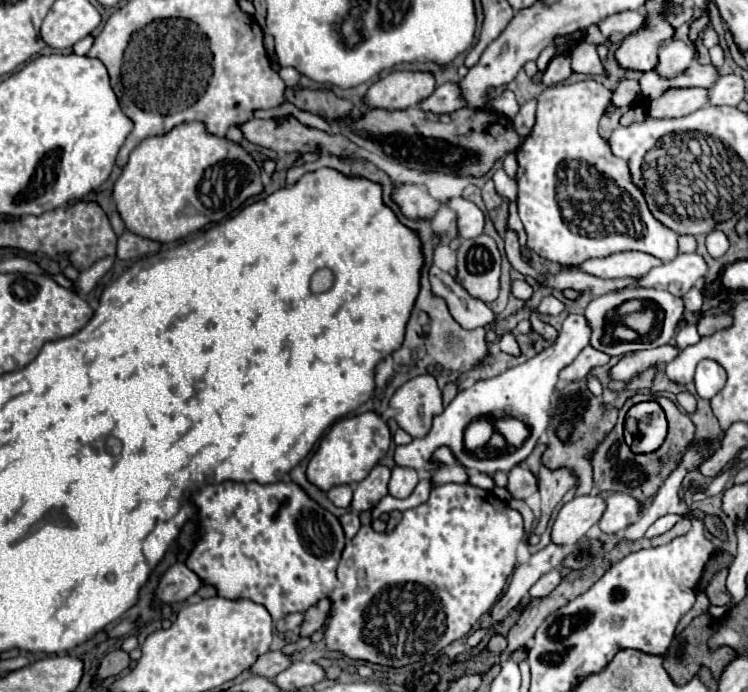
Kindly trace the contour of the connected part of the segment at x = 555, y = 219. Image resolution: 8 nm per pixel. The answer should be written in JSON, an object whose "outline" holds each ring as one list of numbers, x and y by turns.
{"outline":[[589,79,545,89,537,101,537,123,517,149,517,207,527,233,527,247,559,265,577,265,591,257,607,257,629,249,651,253,665,263,671,261,677,255,677,233,653,217,643,191,631,181,629,161,615,157,609,141,597,131,603,109,611,101,611,91]]}

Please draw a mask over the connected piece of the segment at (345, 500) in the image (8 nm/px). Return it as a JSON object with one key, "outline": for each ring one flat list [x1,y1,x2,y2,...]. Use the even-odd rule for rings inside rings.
{"outline":[[335,485,327,491,327,497,337,505,337,507,349,507,351,503,351,485]]}

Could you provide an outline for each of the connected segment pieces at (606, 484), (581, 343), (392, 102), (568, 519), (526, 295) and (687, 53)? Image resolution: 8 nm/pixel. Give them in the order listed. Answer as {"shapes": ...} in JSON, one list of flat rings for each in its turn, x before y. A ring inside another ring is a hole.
{"shapes":[[[655,397,655,401,663,407,663,411,667,415,667,421,669,421,667,437,665,437,663,445,657,451,645,453,645,455,637,455,637,453,633,453,627,447,627,443,623,439,623,429,621,429,623,427,623,409,621,409,621,419,615,425,613,433,607,437,607,441,601,443,601,447,593,455,593,473,595,473,595,485,597,485,597,489,627,493,633,499,637,499,637,503,641,505,641,511,647,509,649,497,653,497,659,491,659,487,663,485,663,481,677,469,677,465,681,463,687,447,695,439,695,425,693,425,693,421,691,421,691,417,687,413,681,413,665,397]],[[567,315,567,319,563,321,563,329,561,335,557,337,555,345,551,345,549,349,545,349,543,353,535,355,533,359,529,359,527,363,507,369,505,373,493,377,493,379,483,379,477,381,473,387,461,391,449,405,447,409,433,419,433,427,429,431,429,435,425,439,413,439,413,443,409,445,399,445,395,449,395,465,399,467,411,467,411,469,423,469,425,465,429,465,429,459,433,455,433,451,441,445,449,445,453,449,453,453,461,459,461,463,465,463,467,469,477,469,481,473,497,473,497,471,511,471,517,463,525,461,529,457,529,453,533,451,533,447,537,445,541,433,547,429,549,419,551,419,551,397,553,397,553,389,559,381,559,369,563,369,565,365,569,365,585,345,589,345,591,339,591,325,585,319,585,315],[483,415,493,415,493,417,517,417,523,423,529,425,531,435,529,439,521,445,521,449,515,449,513,453,505,453,505,459,479,459,475,457,465,445,463,445,463,431,465,427]],[[391,71,375,81,363,101,369,107,405,109,429,97,435,89,435,75,429,71]],[[577,495,573,501,561,507,553,523,551,541,559,547,575,545,601,519,603,511,605,501,599,495,585,495,585,497]],[[517,279,512,282,511,292,516,298,527,301,533,294,533,288,525,279]],[[671,39,659,51,657,71,663,77,681,75,681,71,685,71,691,65,691,61,693,61,693,45,683,43,679,39]]]}

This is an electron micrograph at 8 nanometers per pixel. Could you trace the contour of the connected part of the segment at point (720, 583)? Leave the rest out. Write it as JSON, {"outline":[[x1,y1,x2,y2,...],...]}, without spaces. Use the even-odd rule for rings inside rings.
{"outline":[[719,571,719,573,711,579,709,587,705,589,705,593,707,593,707,597,709,597,709,601,711,601,713,605,723,605,723,603,727,603,727,601,731,599,729,593,727,593,727,589,725,589,725,577,727,577,727,571]]}

